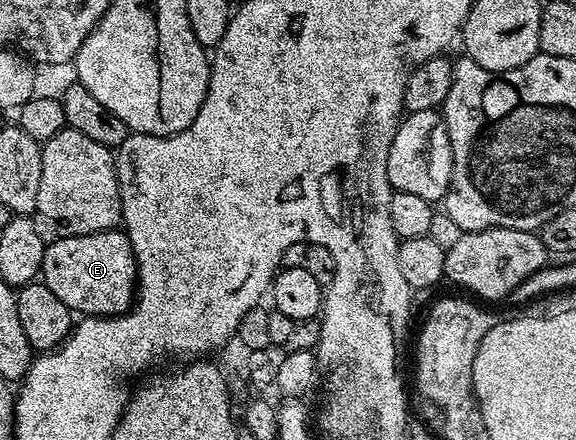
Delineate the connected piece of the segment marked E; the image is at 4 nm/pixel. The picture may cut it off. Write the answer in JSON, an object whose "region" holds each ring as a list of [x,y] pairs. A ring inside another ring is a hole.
{"region":[[[118,228],[85,234],[58,236],[47,245],[42,257],[41,281],[60,296],[75,315],[114,318],[133,307],[138,288],[138,265],[128,236]]]}

